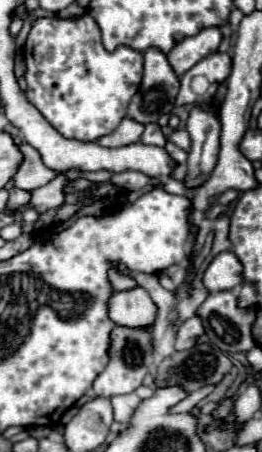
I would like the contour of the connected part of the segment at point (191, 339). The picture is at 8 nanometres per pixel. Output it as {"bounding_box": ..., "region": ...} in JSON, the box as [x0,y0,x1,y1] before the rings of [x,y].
{"bounding_box":[174,316,204,350],"region":[[[192,316],[192,318],[188,318],[188,320],[178,328],[174,348],[176,348],[176,350],[190,350],[190,348],[196,344],[198,336],[202,336],[202,334],[204,334],[204,328],[202,328],[200,318],[198,318],[198,316]]]}

